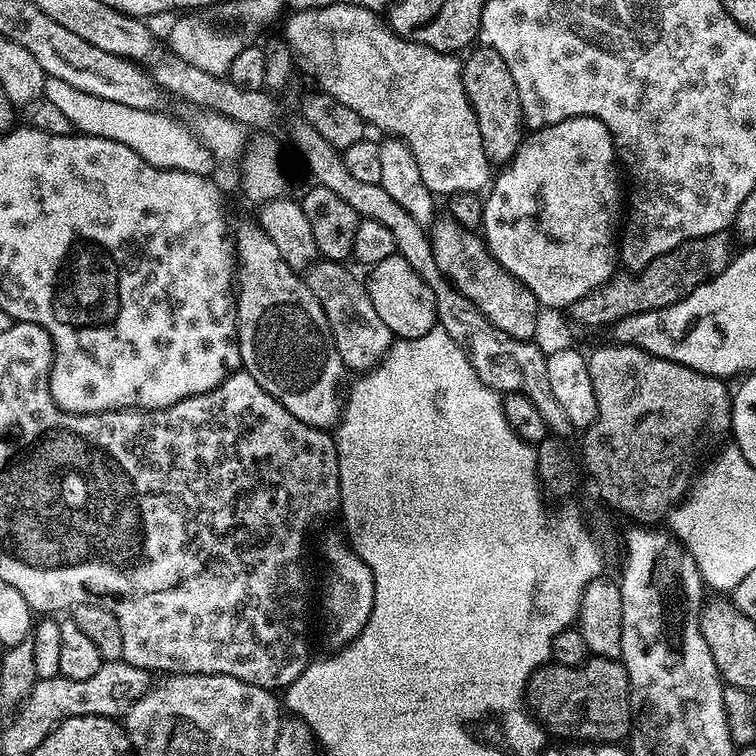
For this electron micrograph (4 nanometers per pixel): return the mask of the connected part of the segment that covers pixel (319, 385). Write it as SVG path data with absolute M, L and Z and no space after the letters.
M259 223L240 224L234 228L234 271L236 297L236 340L240 343L240 363L266 394L273 396L294 418L315 428L327 429L337 423L342 411L340 379L346 369L332 341L332 331L326 322L326 314L308 289L307 279L298 277L297 269L288 265L286 258L278 254L278 246L266 238Z

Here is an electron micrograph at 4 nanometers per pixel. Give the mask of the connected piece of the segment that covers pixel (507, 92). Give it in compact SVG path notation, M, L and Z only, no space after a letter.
M487 46L479 47L473 47L463 57L460 77L466 98L476 115L478 134L482 134L482 146L489 161L493 165L503 166L516 153L516 148L522 139L518 92L514 86L514 78L510 78L510 70L506 70L506 62L502 62L502 54Z

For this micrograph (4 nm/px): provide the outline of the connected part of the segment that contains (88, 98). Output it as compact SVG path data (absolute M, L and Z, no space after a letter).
M53 76L47 77L42 96L54 106L58 106L58 110L62 110L62 114L70 120L77 133L122 142L122 146L130 146L130 150L134 150L138 158L146 158L150 166L199 176L208 176L214 167L212 156L201 147L199 141L183 127L180 129L174 121L164 116L165 114L134 110L131 106L118 106L118 102L106 102L106 98L94 98L94 94L74 90L74 86L66 86L62 78Z

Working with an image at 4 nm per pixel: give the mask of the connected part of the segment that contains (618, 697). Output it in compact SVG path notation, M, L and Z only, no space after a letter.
M592 656L578 668L549 663L533 676L530 685L530 708L541 725L556 738L568 742L591 742L594 744L619 745L619 740L627 741L632 731L632 707L628 675L620 660L608 660L605 656Z

